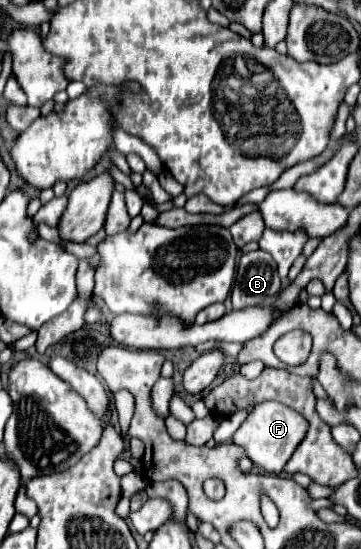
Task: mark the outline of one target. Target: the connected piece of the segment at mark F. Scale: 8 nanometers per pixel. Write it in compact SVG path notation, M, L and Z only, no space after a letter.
M262 402L254 408L254 412L248 416L248 420L236 430L232 442L242 446L246 450L246 456L260 468L264 468L268 474L280 474L284 464L290 460L298 444L304 440L308 432L308 420L294 412L292 408L280 404L280 402Z

